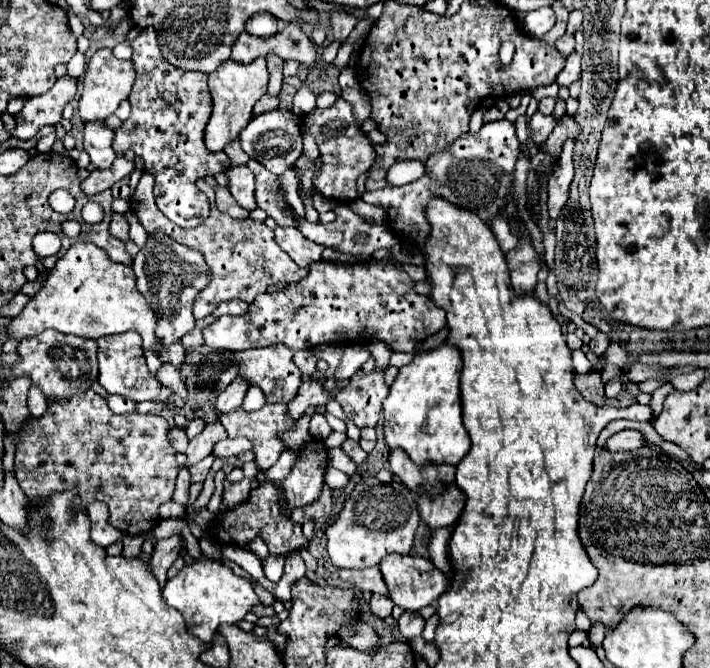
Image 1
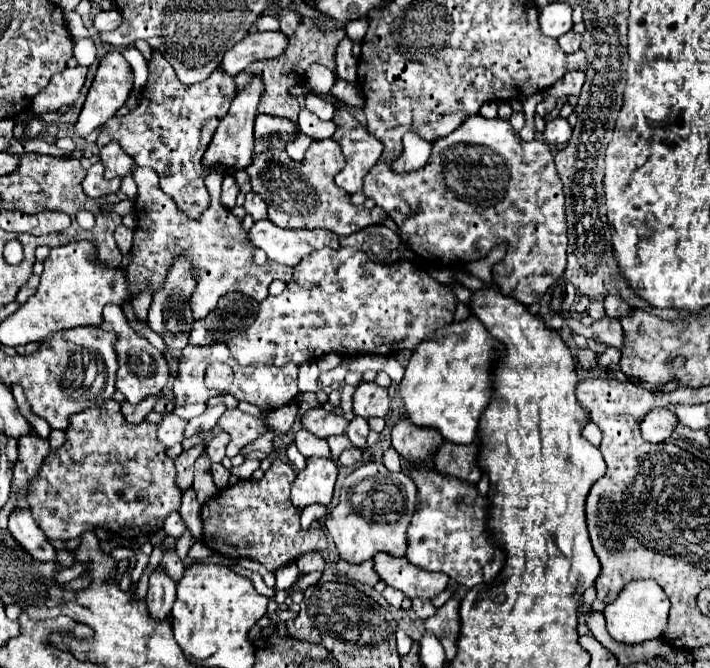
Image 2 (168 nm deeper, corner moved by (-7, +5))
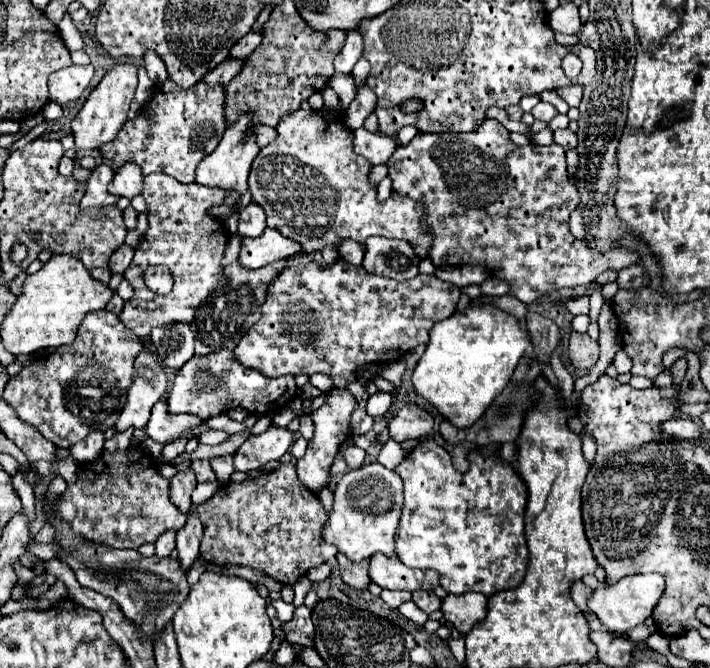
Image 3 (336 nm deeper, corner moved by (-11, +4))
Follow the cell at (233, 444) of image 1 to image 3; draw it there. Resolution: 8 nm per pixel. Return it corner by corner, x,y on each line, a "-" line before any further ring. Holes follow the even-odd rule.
219,456
211,460
211,468
217,474
217,482
227,482
231,478
231,474
235,472
233,468
233,458
231,456

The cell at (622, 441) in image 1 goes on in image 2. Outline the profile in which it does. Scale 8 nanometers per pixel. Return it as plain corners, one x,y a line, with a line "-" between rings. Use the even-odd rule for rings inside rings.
651,409
641,421
641,435
649,443
663,443
671,437
677,417
667,409

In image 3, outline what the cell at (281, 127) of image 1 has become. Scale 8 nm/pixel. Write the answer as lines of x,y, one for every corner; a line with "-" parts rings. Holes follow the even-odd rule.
263,124
253,126
251,134
255,134
255,138
257,138
257,146
259,146
259,148
267,146
267,144
269,144
269,142
273,142
273,140
275,140
275,136
277,136
275,128
269,128
269,126
263,126

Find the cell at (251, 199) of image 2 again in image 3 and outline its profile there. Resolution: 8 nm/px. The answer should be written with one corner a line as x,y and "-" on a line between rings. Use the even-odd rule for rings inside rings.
251,202
239,214
239,230
237,230
237,234
247,236
247,238
257,238
257,236
263,234
265,226
267,226
265,224
265,212
255,202

